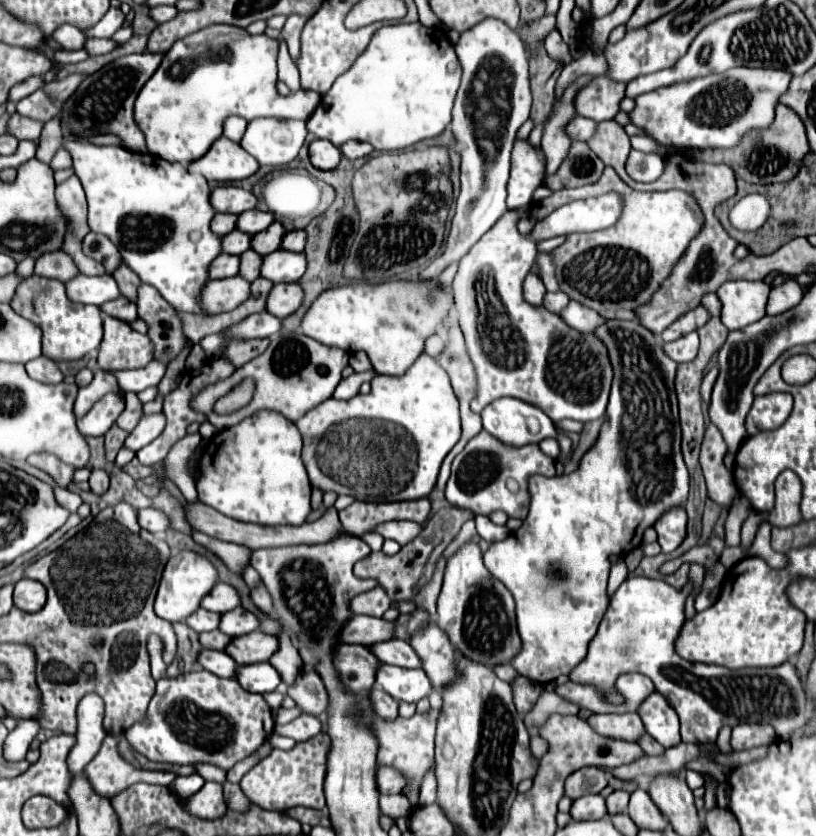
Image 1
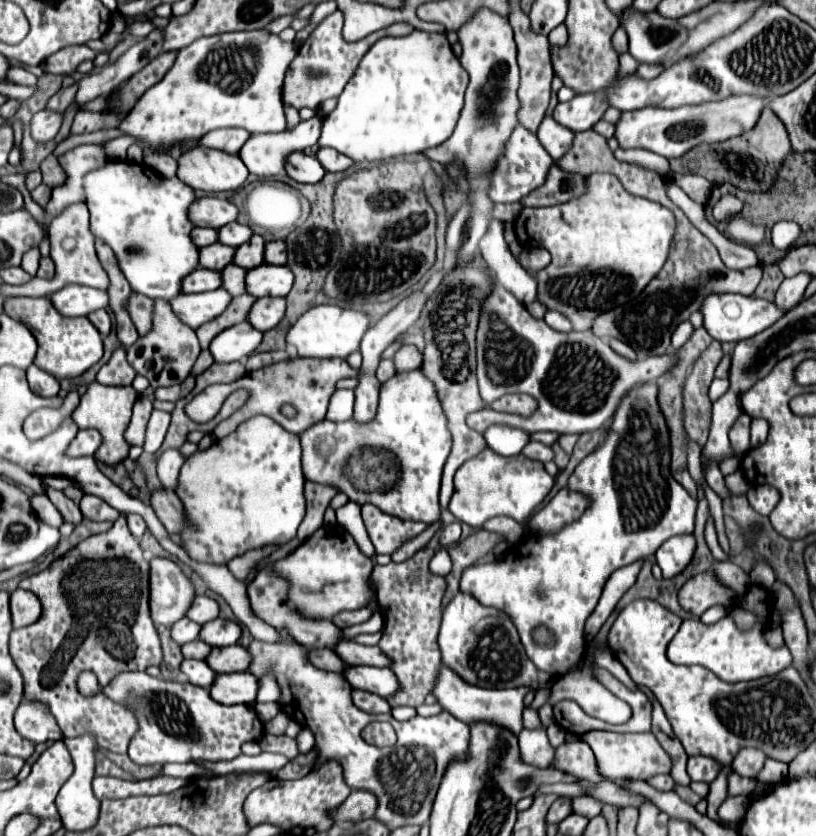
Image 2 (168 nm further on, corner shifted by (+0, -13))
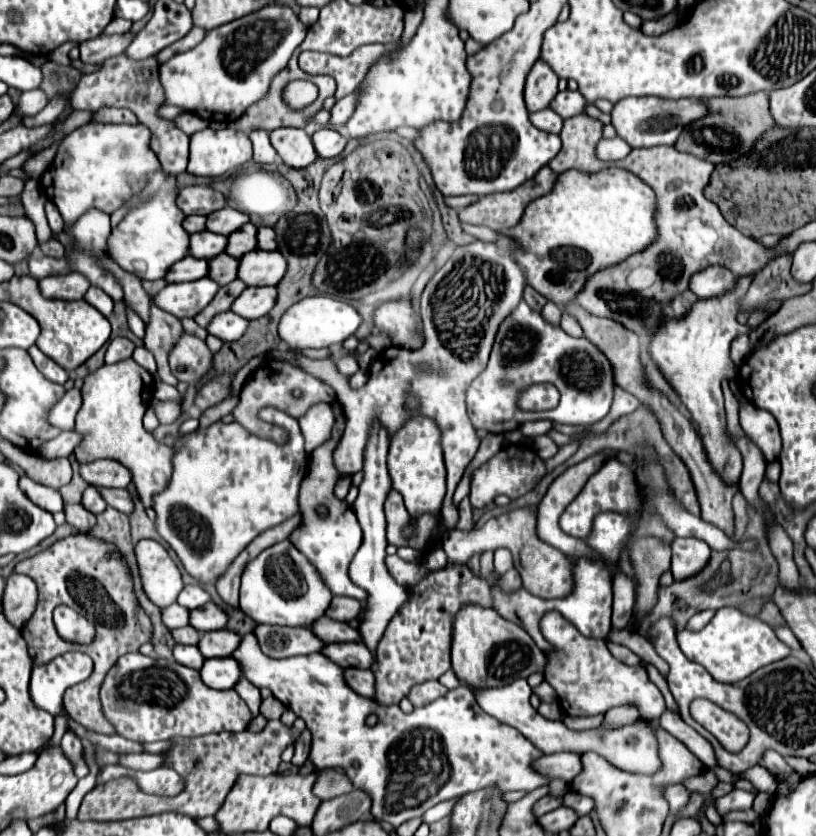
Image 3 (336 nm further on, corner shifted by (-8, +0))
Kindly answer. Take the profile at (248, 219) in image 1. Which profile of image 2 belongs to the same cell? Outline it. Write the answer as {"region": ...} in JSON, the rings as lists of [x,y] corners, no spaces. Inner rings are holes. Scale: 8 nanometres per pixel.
{"region":[[[232,222],[232,224],[226,224],[224,228],[218,228],[218,242],[232,246],[232,248],[238,248],[250,236],[252,236],[252,230],[248,226],[238,224],[238,222]]]}

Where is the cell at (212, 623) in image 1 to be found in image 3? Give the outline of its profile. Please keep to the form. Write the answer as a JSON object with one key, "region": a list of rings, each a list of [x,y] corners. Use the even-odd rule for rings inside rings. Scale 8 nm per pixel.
{"region":[[[178,603],[166,607],[162,611],[162,621],[166,623],[166,627],[170,629],[178,629],[178,627],[186,627],[190,623],[190,609],[180,607]]]}

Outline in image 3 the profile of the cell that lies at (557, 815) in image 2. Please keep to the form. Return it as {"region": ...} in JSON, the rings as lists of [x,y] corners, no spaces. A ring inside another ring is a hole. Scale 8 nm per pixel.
{"region":[[[546,795],[546,797],[542,797],[542,799],[534,805],[534,815],[536,815],[536,817],[542,817],[542,815],[546,815],[546,813],[558,809],[560,805],[562,805],[562,797]]]}

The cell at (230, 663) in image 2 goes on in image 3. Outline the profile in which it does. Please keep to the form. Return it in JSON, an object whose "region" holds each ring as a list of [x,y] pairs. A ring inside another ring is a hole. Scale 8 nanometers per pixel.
{"region":[[[220,629],[220,631],[210,631],[210,633],[202,633],[202,639],[198,643],[202,655],[206,659],[210,657],[230,657],[238,645],[240,645],[242,637],[230,629]]]}

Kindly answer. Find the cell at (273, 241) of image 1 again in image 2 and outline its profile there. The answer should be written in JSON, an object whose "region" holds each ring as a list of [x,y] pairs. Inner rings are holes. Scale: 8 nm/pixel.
{"region":[[[252,236],[246,244],[236,248],[236,254],[234,254],[232,262],[238,264],[240,268],[246,268],[246,270],[262,264],[264,262],[264,238],[262,236]]]}

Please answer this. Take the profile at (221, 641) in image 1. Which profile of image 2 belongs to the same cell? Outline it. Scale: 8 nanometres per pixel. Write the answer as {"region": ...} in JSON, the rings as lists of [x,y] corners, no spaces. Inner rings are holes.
{"region":[[[194,640],[194,642],[182,646],[182,654],[184,654],[184,658],[204,660],[210,654],[210,646],[206,642],[202,642],[202,640]]]}

